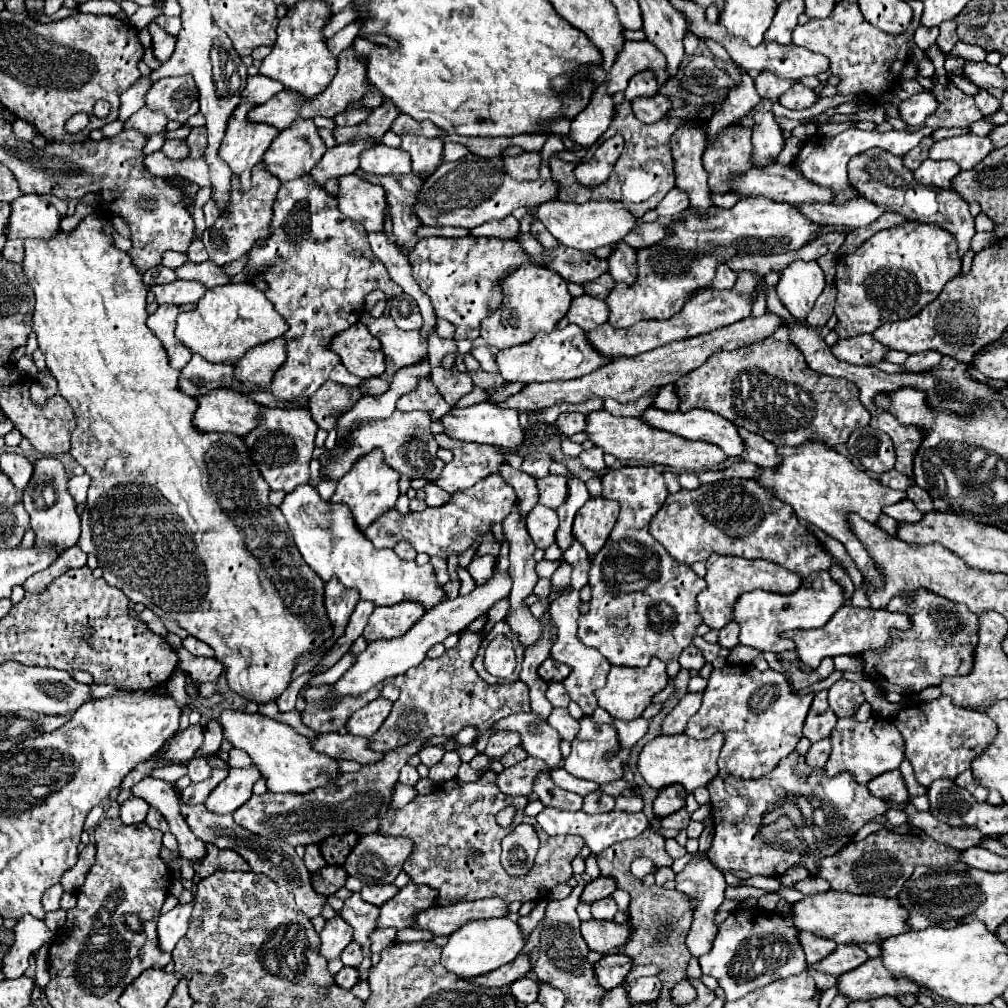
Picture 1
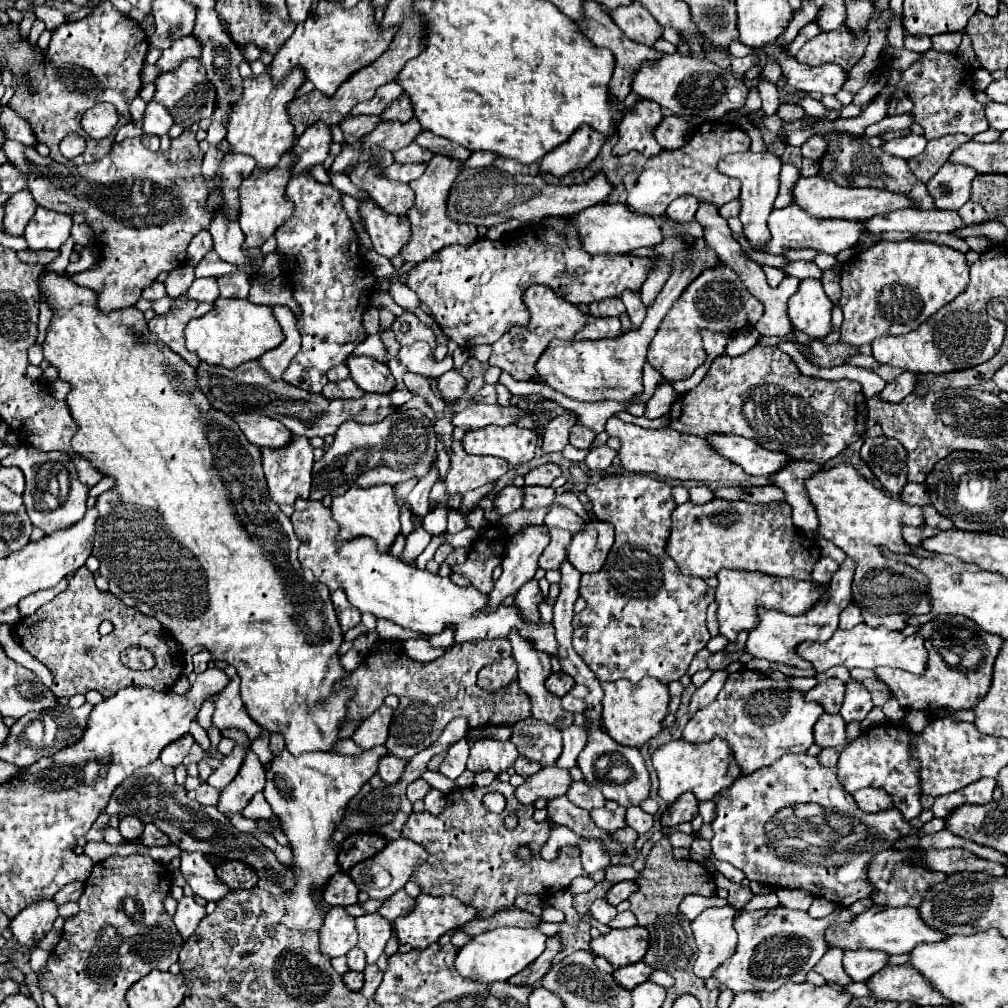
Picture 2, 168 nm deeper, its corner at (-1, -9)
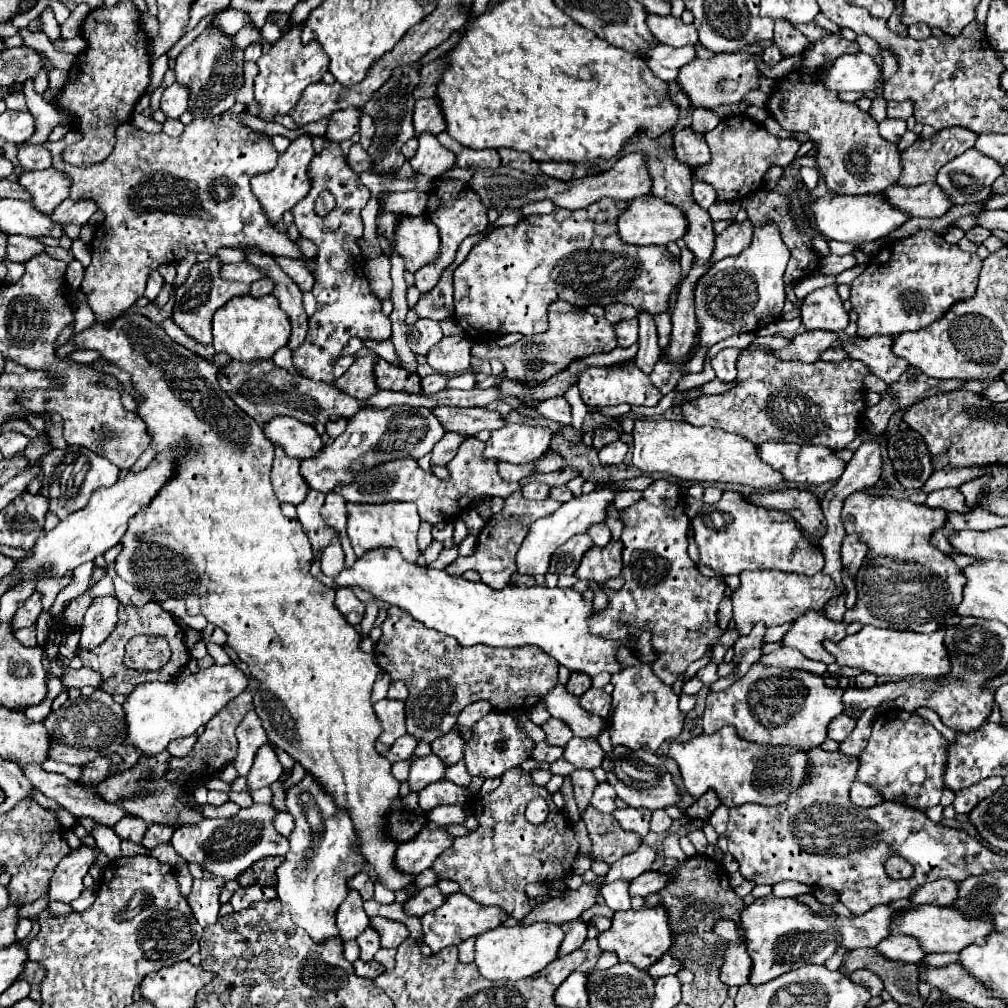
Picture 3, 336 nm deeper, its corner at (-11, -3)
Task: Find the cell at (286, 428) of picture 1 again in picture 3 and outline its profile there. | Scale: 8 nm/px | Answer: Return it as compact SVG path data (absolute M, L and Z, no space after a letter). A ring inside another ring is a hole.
M274 447L274 465L272 465L272 485L280 503L300 505L308 493L308 485L300 475L300 461L284 455L284 449Z

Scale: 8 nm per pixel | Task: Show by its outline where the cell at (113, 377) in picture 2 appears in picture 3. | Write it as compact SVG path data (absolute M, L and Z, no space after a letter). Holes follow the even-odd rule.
M120 315L110 327L106 327L104 323L94 323L90 325L88 329L84 329L82 333L76 335L74 343L80 347L80 349L96 349L100 351L100 355L118 365L120 369L128 371L132 375L132 383L134 387L142 393L142 401L140 407L138 407L138 415L142 417L142 421L148 425L148 435L152 437L152 447L156 453L162 453L164 447L168 447L170 443L174 441L190 441L190 447L182 445L180 451L178 451L178 471L176 471L176 477L172 477L164 487L162 491L152 499L152 503L148 505L146 511L138 513L132 521L130 521L130 527L126 531L126 535L122 537L122 551L120 555L116 557L116 573L132 583L134 587L138 589L148 589L154 593L156 601L162 603L170 597L178 597L178 599L184 599L186 601L186 607L188 607L188 615L204 615L210 623L218 625L228 641L226 645L232 647L238 657L248 665L248 671L250 671L250 677L258 679L260 681L260 689L256 691L254 695L254 711L260 715L262 719L262 725L264 725L264 731L268 735L268 741L274 743L278 749L286 751L294 761L298 761L306 773L310 773L320 785L322 789L326 789L324 793L328 793L336 807L338 809L346 809L350 813L350 819L354 823L354 831L356 831L356 849L358 853L364 857L366 863L370 863L376 871L376 879L390 891L406 891L410 897L418 891L416 889L416 877L414 875L404 875L396 869L394 865L394 855L396 855L396 847L398 847L398 841L392 841L392 837L388 837L388 833L384 833L384 821L388 821L388 813L390 813L390 803L398 797L398 789L400 789L400 781L396 781L390 773L390 767L392 763L386 761L386 757L382 757L376 749L374 749L374 743L376 739L380 737L382 733L382 727L380 727L380 721L372 709L372 701L370 701L370 693L372 693L372 685L374 685L374 679L380 671L380 667L376 665L376 659L374 655L368 655L368 653L362 653L360 651L360 633L340 615L340 611L334 607L334 589L328 589L324 583L320 583L318 579L314 579L310 575L310 559L312 559L312 547L310 547L310 541L306 537L306 533L302 531L302 525L298 519L288 519L282 515L280 511L280 501L276 499L274 491L272 491L272 483L270 483L270 467L272 467L272 459L274 459L274 445L264 437L262 433L262 427L252 421L252 417L248 417L240 407L232 405L232 399L228 397L228 393L224 393L218 385L218 379L216 379L216 373L218 369L214 367L214 363L210 363L208 359L202 359L198 357L196 353L192 353L190 349L178 345L176 341L172 341L166 331L152 323L148 317L142 317L142 315Z

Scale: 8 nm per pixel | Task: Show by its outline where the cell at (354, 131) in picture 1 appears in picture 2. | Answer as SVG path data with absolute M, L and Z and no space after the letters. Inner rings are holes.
M398 97L396 101L392 101L380 115L380 121L390 121L390 119L398 119L400 123L408 123L410 119L414 117L412 113L412 105L410 105L410 99L406 97Z

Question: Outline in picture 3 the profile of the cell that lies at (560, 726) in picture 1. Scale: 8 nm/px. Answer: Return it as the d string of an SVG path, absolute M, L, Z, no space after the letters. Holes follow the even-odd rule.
M572 737L564 747L564 759L578 769L596 769L604 761L604 751L596 739Z

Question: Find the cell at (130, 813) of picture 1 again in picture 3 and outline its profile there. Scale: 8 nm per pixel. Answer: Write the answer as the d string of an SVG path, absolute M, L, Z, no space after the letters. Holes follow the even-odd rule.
M124 817L120 819L116 825L114 825L114 833L120 837L120 839L126 839L126 841L132 841L132 843L140 843L144 833L146 833L148 825L144 821L140 821L138 817Z

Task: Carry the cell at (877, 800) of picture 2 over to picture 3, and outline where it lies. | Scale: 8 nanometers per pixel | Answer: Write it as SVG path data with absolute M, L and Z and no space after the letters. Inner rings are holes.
M854 781L850 787L850 801L858 807L874 807L874 805L880 805L884 799L872 787L868 787L860 781Z

